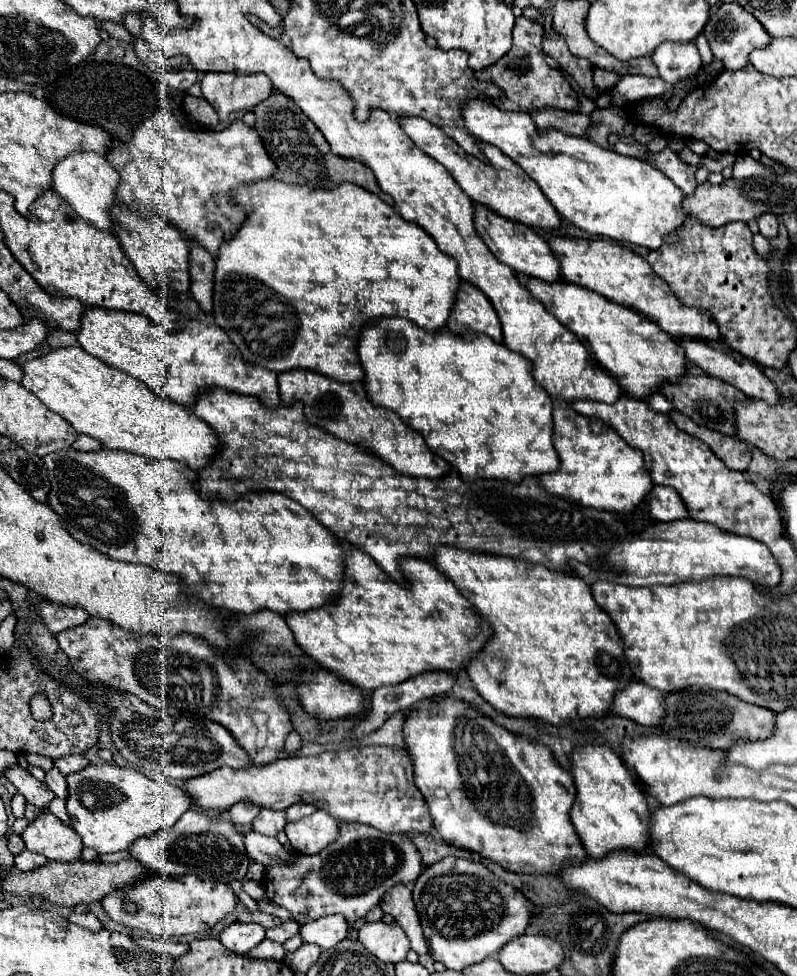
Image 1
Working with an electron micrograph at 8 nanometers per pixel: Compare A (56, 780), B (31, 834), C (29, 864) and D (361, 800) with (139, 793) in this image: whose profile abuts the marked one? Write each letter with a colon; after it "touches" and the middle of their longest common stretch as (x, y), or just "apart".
A: touches (66, 787)
B: touches (78, 835)
C: apart
D: touches (187, 795)

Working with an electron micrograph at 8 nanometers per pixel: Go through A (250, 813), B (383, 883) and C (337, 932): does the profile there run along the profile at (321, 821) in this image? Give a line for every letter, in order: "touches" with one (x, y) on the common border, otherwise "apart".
A: apart
B: touches (322, 849)
C: apart

